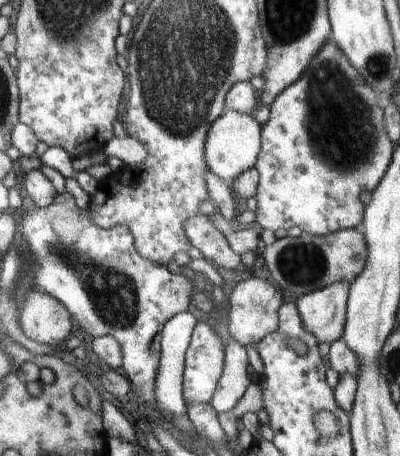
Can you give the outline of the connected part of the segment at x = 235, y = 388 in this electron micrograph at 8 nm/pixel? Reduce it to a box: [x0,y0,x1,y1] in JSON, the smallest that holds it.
[210,334,250,414]

